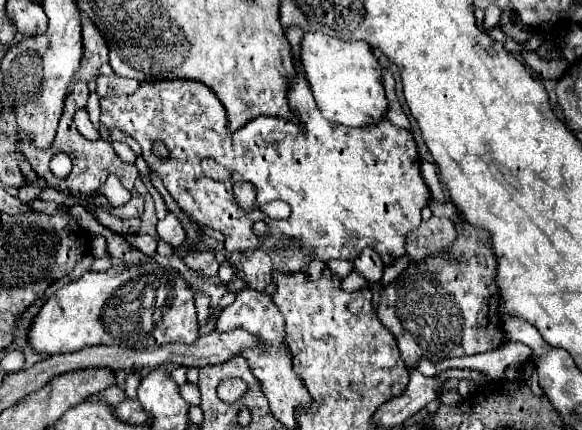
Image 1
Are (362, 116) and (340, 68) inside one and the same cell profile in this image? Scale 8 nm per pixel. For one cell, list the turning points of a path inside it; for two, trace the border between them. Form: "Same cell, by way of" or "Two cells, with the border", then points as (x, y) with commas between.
Same cell, by way of (342, 109)

